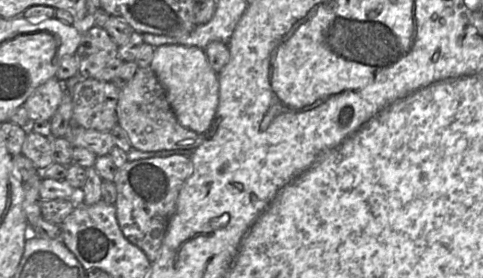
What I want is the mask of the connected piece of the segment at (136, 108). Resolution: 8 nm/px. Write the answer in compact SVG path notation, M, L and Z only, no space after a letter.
M150 66L139 67L131 81L120 90L117 124L127 133L132 148L140 151L192 150L205 134L184 128L176 119L165 89Z

